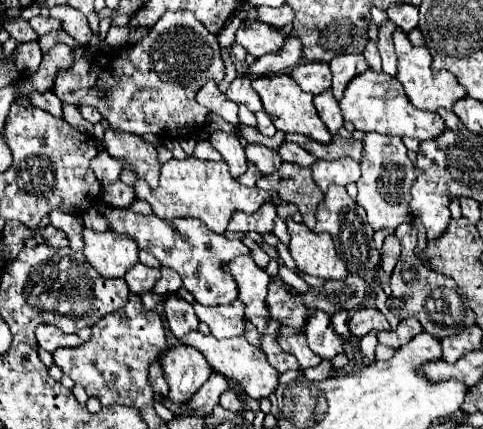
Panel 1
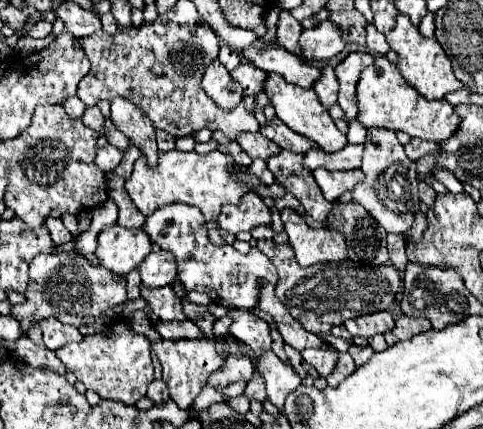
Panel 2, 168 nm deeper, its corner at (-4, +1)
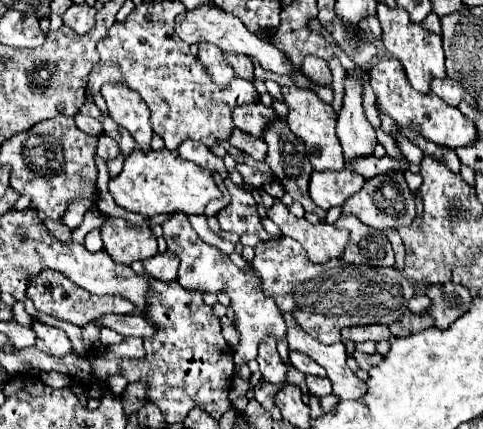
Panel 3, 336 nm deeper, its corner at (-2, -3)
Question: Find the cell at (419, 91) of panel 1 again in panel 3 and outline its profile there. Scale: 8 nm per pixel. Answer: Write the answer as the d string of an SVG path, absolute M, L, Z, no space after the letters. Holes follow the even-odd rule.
M384 2L378 4L378 18L380 18L380 26L382 26L382 42L386 46L386 50L390 54L394 54L404 70L406 70L406 76L412 84L414 90L418 92L428 92L430 90L430 78L432 76L438 76L438 78L444 78L446 76L446 70L444 70L444 50L442 50L442 38L434 32L428 32L422 28L422 24L416 24L410 20L408 12L400 6L386 6Z

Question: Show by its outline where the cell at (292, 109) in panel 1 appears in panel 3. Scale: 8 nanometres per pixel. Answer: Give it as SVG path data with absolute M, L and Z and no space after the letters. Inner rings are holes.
M284 86L282 94L284 94L284 102L290 108L290 112L286 116L290 130L294 130L294 134L306 144L306 154L310 156L312 168L314 170L342 170L344 156L342 156L342 148L340 148L340 140L336 136L338 114L334 112L334 108L330 104L322 102L314 90Z

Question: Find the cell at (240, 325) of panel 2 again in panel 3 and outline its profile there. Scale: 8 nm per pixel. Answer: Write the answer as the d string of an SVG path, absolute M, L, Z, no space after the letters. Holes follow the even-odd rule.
M268 336L260 344L256 360L260 362L260 372L266 382L270 382L270 384L284 384L286 382L286 366L276 350L276 340L272 336Z

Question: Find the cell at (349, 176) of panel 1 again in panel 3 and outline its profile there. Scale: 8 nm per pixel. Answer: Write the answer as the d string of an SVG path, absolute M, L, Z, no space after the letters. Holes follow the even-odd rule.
M344 168L340 172L332 172L332 170L312 172L308 192L316 206L330 210L334 206L342 206L362 186L364 186L364 178Z

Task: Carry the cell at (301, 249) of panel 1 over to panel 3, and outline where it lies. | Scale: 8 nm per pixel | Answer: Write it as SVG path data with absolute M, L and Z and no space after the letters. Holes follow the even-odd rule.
M276 200L274 206L266 210L266 216L280 228L284 236L300 242L314 264L324 264L324 260L340 258L344 254L348 244L346 230L338 230L326 222L310 224L306 218L296 218L280 200Z

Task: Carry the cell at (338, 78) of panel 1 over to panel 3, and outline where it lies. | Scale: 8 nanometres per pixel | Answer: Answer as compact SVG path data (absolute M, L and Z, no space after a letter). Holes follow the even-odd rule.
M346 76L344 106L338 116L336 132L348 164L356 158L366 158L374 154L374 146L378 144L378 140L372 124L366 120L362 110L362 86L358 78Z

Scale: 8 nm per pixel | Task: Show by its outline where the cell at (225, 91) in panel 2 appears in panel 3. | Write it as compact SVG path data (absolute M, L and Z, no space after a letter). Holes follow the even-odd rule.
M200 42L198 48L200 48L198 60L204 62L204 66L210 72L210 76L214 76L214 82L218 86L226 86L234 78L234 70L224 60L222 50L216 44L206 44L206 42Z

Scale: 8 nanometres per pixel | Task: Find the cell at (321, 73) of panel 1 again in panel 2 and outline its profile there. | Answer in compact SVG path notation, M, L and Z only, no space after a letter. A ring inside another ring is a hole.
M254 42L250 48L244 50L244 56L260 70L276 72L282 78L286 78L286 82L296 84L300 88L312 88L322 74L316 64L300 62L296 54L288 52L282 46L276 46L276 52L274 52L274 46L264 46L260 50L258 42Z

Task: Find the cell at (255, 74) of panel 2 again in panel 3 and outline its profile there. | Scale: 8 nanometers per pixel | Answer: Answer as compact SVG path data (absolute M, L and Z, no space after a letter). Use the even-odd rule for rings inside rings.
M228 54L226 60L230 60L236 76L244 78L244 80L250 80L250 76L254 76L254 66L252 66L252 60L248 56L242 56L242 54Z

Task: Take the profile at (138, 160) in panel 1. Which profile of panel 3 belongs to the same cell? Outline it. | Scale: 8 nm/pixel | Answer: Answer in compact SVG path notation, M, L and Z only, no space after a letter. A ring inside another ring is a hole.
M108 82L102 86L100 92L106 98L112 120L116 120L132 134L142 152L148 152L154 132L150 124L150 110L146 108L138 92L122 82Z

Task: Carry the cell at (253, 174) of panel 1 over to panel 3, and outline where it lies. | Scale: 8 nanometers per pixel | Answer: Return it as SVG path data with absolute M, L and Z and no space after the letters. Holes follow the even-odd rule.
M238 163L236 170L241 174L245 183L261 188L265 183L273 181L271 175L259 172L247 164Z

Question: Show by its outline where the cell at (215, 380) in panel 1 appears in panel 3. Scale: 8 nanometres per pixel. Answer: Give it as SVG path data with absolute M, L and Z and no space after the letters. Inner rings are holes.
M182 212L174 214L174 218L164 222L162 228L164 228L164 240L168 242L168 250L180 258L178 282L184 288L204 288L204 292L214 292L214 294L222 290L228 294L230 308L238 318L238 332L240 332L240 344L234 354L236 364L246 364L248 360L256 358L258 344L266 336L274 336L278 340L286 338L286 324L282 312L276 308L274 300L262 296L262 290L258 288L258 280L254 280L254 270L250 268L250 264L246 270L240 270L224 252L220 252L210 244L204 244L192 230L188 218Z

